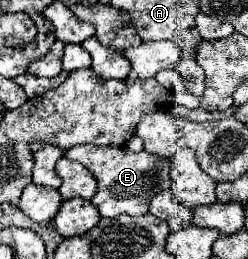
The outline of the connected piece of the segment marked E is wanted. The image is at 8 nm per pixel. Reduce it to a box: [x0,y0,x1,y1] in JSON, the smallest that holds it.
[64,144,170,218]

